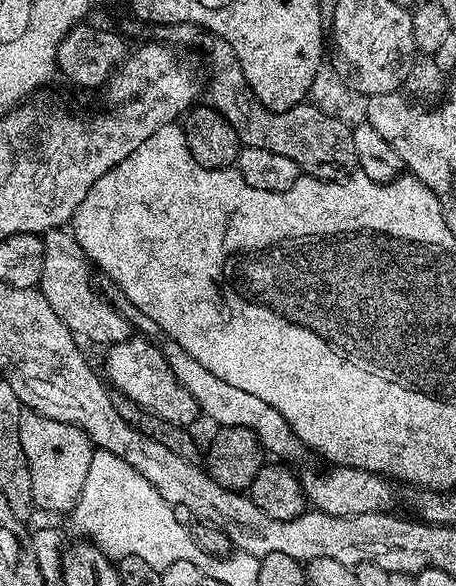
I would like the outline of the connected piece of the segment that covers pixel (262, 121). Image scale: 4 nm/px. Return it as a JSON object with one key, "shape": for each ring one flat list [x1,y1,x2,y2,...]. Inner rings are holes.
{"shape":[[177,23,176,25,156,25,153,32,155,32,154,40,159,43,166,43,172,47,183,47,179,45,200,45,201,48,207,52,207,65,211,68,211,82,206,82,205,85,205,97,209,102,212,109,216,109,220,115,223,116,224,121,234,129,235,134,239,136,240,146,247,146,249,148,261,148,266,151,273,151,274,154,278,154,284,157,285,160,293,160,295,164,299,165,300,170,308,177,316,177,318,181,346,181,352,173,359,169,359,160,357,159,357,147,353,147,353,135,351,134,352,126,346,125,340,119,334,118,333,115,327,115,326,113,319,111,317,107,313,107,306,103,301,105,294,105,292,109,286,109,280,113,274,113,269,107,265,107,261,103,261,99,257,99,257,95,253,95,253,91,249,87,249,83,245,79,243,74,243,64,239,62,239,56,233,51,233,47,229,47,229,43,225,43,225,39,220,33,208,33,205,32,200,25,194,25,193,23]]}

